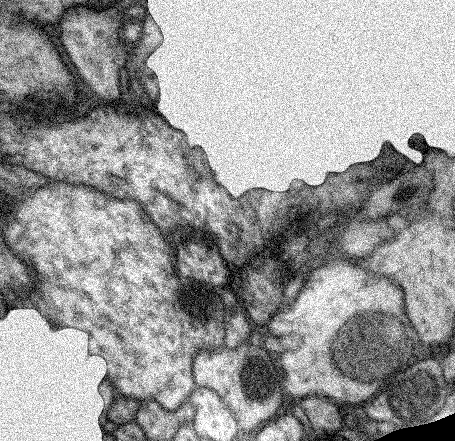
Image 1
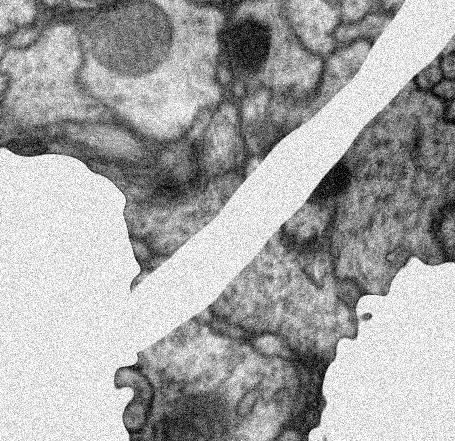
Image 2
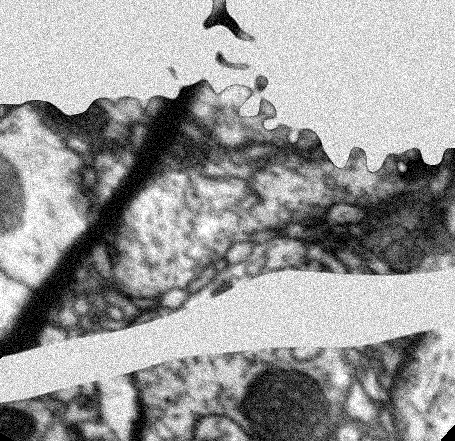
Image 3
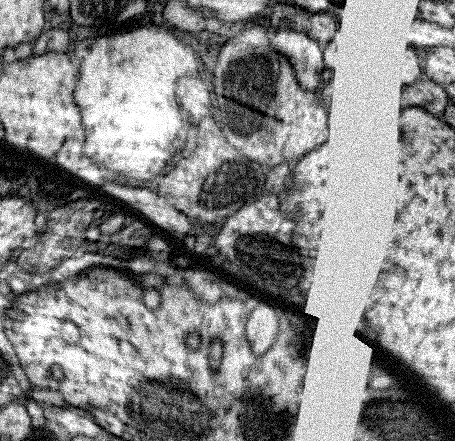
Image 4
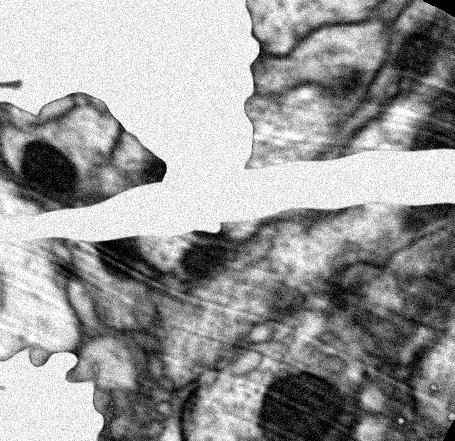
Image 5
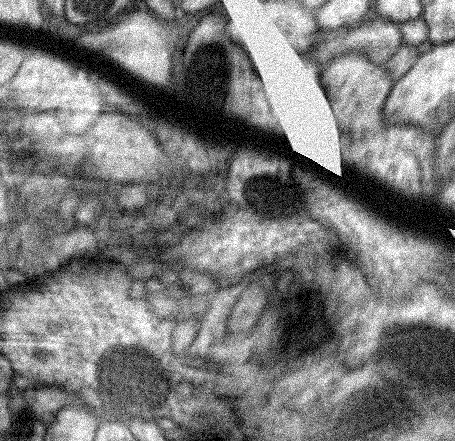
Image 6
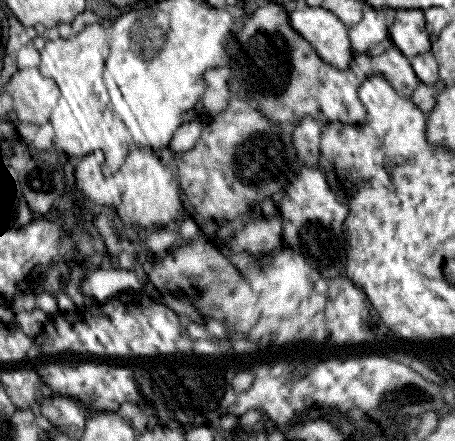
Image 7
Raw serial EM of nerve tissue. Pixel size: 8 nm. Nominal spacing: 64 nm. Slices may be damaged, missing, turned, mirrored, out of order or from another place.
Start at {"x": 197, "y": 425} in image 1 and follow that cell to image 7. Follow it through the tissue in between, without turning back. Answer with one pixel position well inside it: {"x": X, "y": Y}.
{"x": 327, "y": 34}

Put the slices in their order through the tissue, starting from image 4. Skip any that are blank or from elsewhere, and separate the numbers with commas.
4, 6, 7, 5, 3, 2, 1

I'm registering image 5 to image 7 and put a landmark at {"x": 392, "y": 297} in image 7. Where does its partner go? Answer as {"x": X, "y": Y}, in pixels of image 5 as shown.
{"x": 282, "y": 157}

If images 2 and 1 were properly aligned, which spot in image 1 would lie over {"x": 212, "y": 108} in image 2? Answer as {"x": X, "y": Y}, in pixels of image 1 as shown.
{"x": 278, "y": 314}

